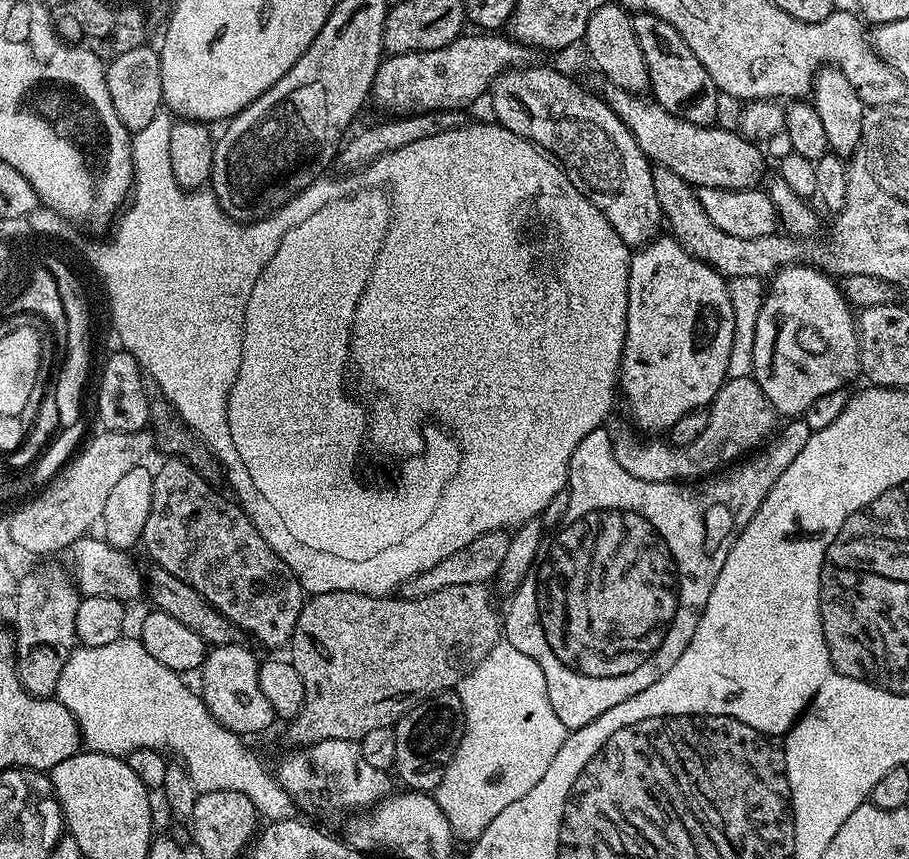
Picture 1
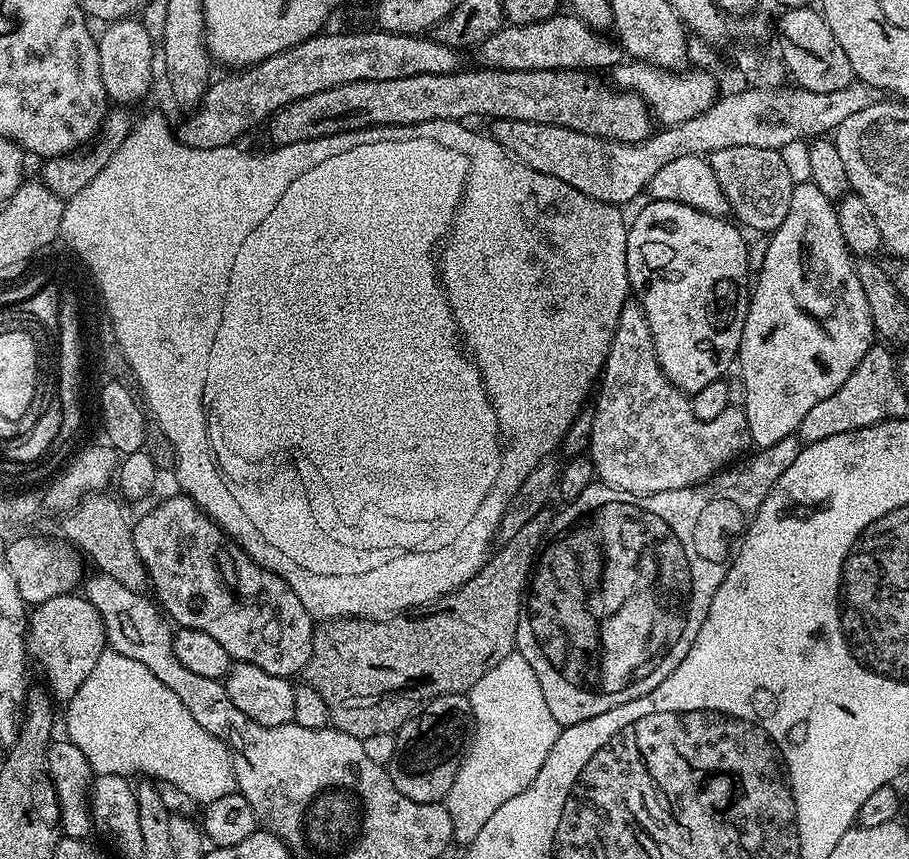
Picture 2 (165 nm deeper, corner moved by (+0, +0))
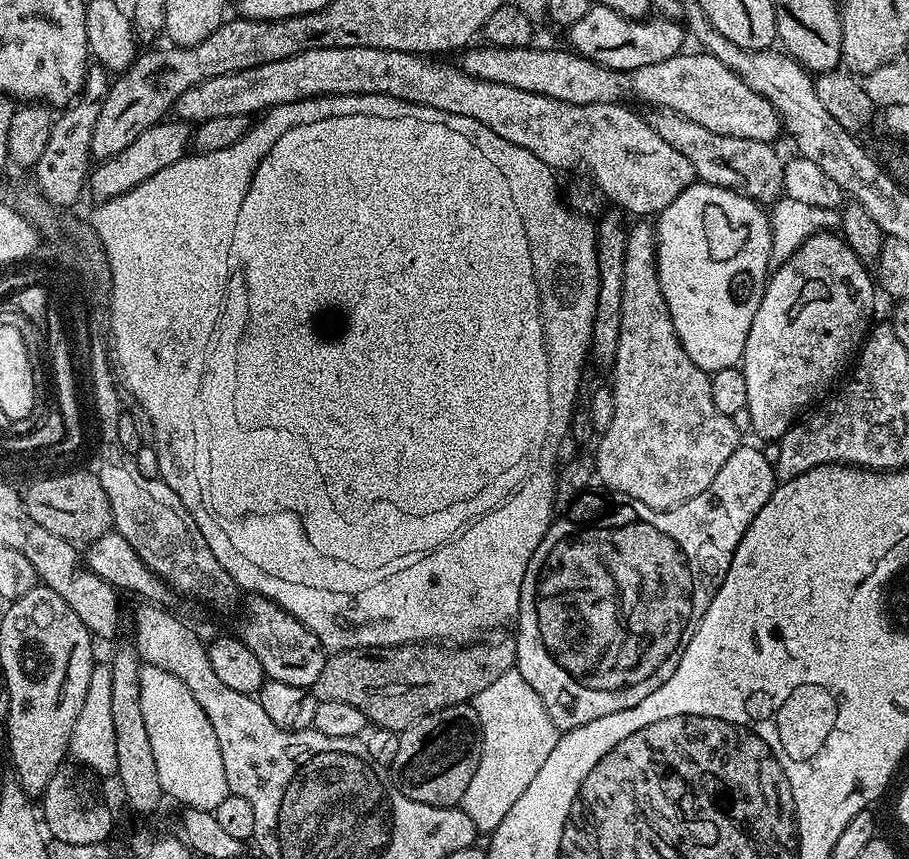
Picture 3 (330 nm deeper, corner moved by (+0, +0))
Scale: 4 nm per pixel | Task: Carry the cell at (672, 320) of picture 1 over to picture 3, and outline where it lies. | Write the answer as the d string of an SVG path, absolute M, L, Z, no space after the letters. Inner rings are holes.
M694 182L666 210L662 210L655 217L656 229L656 265L658 266L658 282L662 286L662 298L666 298L666 306L670 310L670 318L674 322L674 330L678 334L678 342L686 354L690 354L690 362L698 366L706 373L735 368L744 359L746 350L746 334L750 334L750 322L754 322L754 314L762 302L764 288L768 284L770 275L770 242L772 241L772 227L768 221L769 213L761 205L757 204L751 196L745 196L743 192L735 192L729 188L719 188L713 184Z

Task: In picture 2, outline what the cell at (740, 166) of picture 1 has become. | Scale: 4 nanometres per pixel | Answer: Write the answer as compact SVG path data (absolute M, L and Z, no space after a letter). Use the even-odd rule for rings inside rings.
M476 67L474 72L461 70L450 74L417 74L414 78L390 78L389 80L363 80L346 82L318 94L310 94L301 100L290 102L266 121L268 136L273 145L293 144L303 140L317 140L323 136L333 136L339 132L353 132L359 128L370 128L381 124L421 124L431 120L467 121L467 116L488 116L498 120L521 120L522 122L542 122L557 124L570 130L585 132L591 136L601 136L607 140L617 140L623 144L641 144L653 135L653 117L648 103L632 92L625 92L613 86L607 79L599 80L599 75L588 70L502 70L501 68Z

